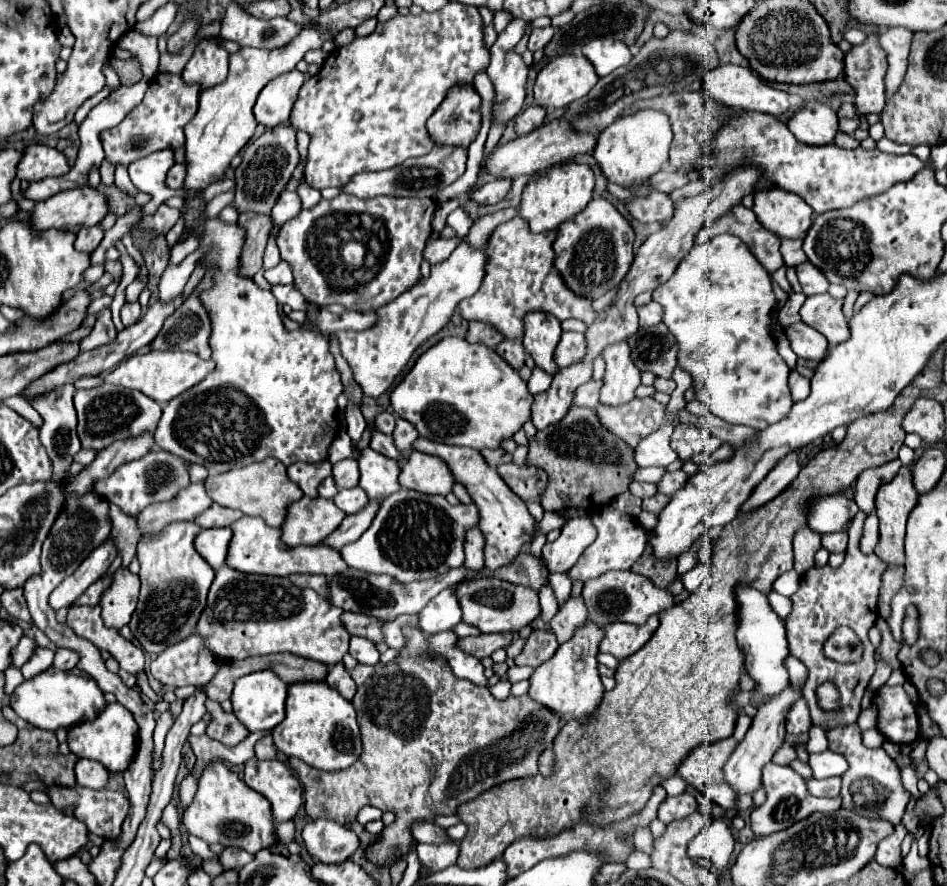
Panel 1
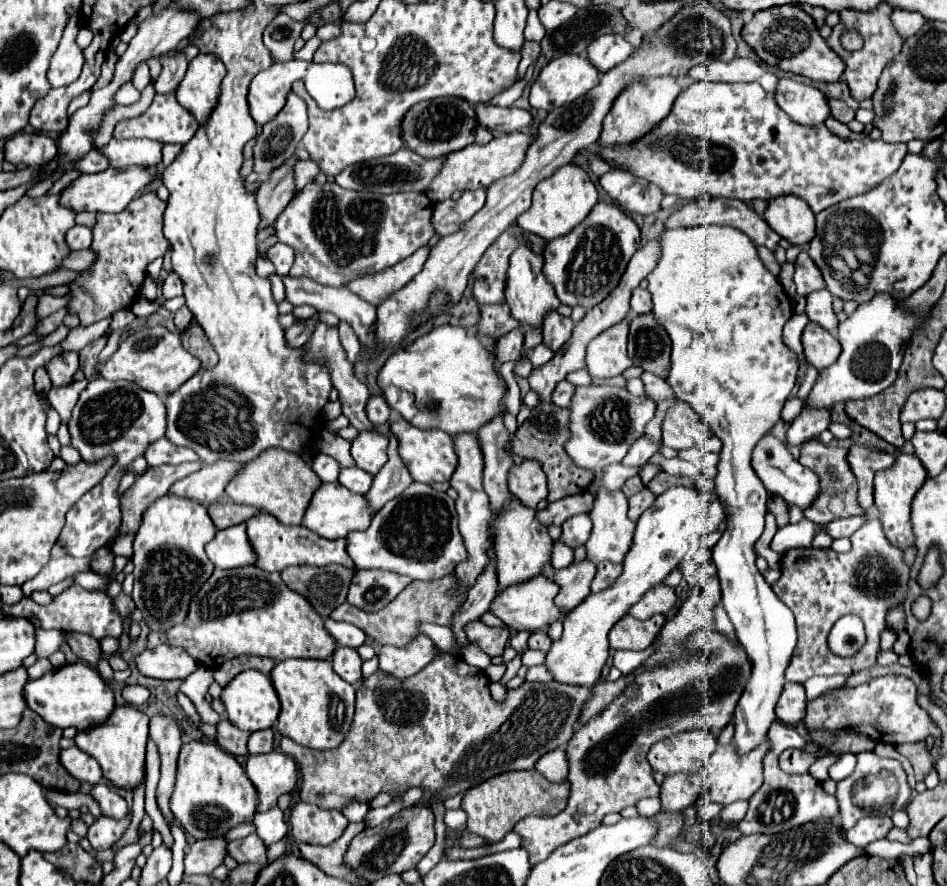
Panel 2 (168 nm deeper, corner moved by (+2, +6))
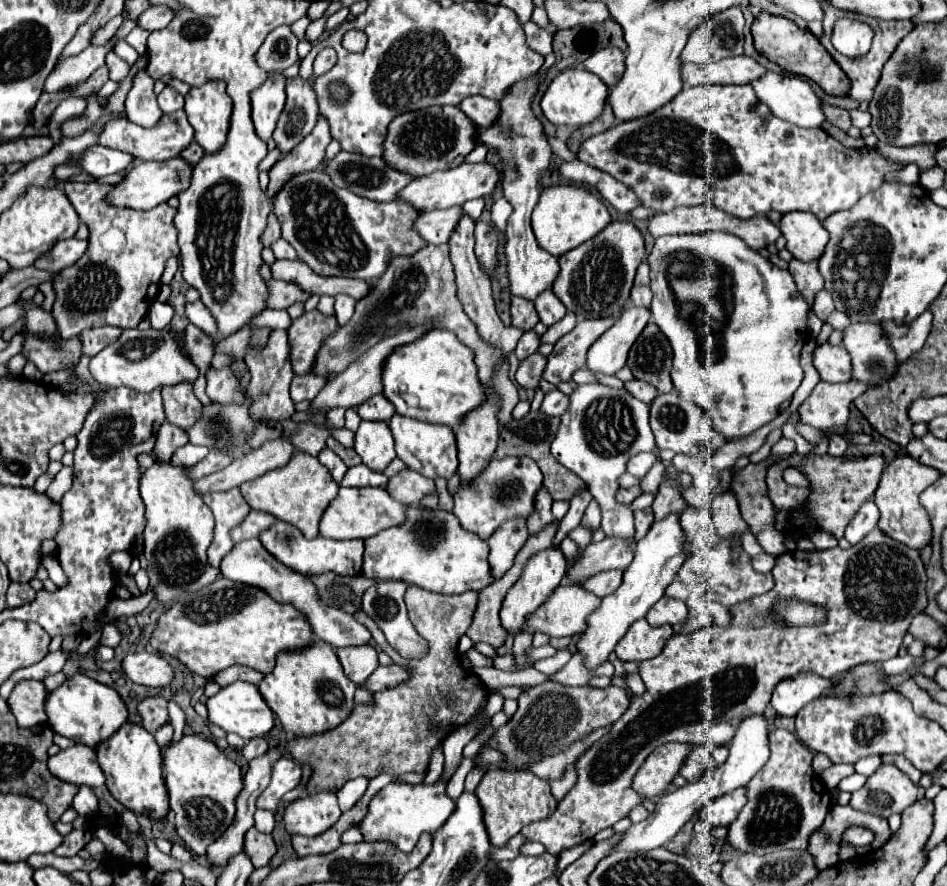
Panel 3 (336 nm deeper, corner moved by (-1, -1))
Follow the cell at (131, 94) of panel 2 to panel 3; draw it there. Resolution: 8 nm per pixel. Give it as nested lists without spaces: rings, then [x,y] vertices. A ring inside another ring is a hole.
[[[139,70],[133,76],[133,86],[127,94],[125,108],[131,122],[141,124],[145,128],[153,128],[159,124],[163,112],[157,106],[157,96],[153,92],[155,80],[147,74],[147,70]]]

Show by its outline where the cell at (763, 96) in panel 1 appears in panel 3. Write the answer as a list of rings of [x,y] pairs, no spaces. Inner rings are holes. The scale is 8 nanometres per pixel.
[[[741,54],[723,58],[711,64],[683,64],[681,78],[685,86],[699,86],[699,84],[749,84],[751,80],[759,78],[765,68]]]

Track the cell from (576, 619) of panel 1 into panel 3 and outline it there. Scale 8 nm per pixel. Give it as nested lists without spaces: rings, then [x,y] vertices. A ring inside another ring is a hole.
[[[605,538],[603,542],[585,548],[583,558],[567,572],[567,578],[573,584],[583,584],[591,574],[595,576],[601,570],[625,570],[627,564],[631,564],[631,560],[633,546],[629,542],[625,542],[623,538]]]

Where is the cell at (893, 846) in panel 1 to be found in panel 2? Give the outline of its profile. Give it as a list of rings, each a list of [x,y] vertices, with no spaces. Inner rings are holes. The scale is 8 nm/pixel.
[[[862,819],[848,831],[848,841],[866,847],[878,839],[884,839],[892,827],[892,819]]]

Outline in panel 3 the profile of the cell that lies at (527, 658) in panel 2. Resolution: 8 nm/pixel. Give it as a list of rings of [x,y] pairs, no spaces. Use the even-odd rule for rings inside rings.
[[[559,650],[553,658],[543,658],[543,660],[537,660],[533,666],[539,670],[539,672],[545,672],[545,674],[555,674],[557,670],[561,670],[571,658],[571,652],[569,650]]]

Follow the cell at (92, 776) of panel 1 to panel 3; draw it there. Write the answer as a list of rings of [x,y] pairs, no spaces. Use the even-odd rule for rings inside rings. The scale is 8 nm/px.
[[[75,744],[67,750],[59,750],[55,756],[49,758],[47,766],[53,776],[75,786],[87,784],[95,788],[105,784],[105,776],[97,762],[97,754],[93,748],[87,748],[85,744]]]

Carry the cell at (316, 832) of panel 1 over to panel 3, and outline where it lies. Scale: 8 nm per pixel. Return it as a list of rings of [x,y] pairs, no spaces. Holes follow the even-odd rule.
[[[323,790],[289,802],[283,812],[285,830],[309,838],[329,830],[341,816],[335,794],[335,790]]]

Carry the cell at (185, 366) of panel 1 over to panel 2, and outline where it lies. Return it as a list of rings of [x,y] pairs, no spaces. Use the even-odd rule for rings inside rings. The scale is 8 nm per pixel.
[[[162,325],[154,327],[140,327],[136,329],[126,341],[120,343],[118,351],[106,361],[106,365],[98,365],[98,373],[104,379],[126,379],[136,383],[138,387],[164,397],[176,391],[184,381],[188,381],[200,369],[198,357],[184,351],[178,333],[166,331]]]

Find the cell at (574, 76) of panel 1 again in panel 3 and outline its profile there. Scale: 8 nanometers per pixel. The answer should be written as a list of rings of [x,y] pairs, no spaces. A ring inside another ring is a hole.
[[[567,68],[549,84],[547,92],[543,94],[541,108],[543,108],[545,118],[553,126],[581,128],[581,126],[595,122],[603,114],[603,108],[607,104],[607,94],[609,94],[607,86],[603,84],[603,80],[599,76],[595,76],[587,70],[581,70],[581,68]]]

